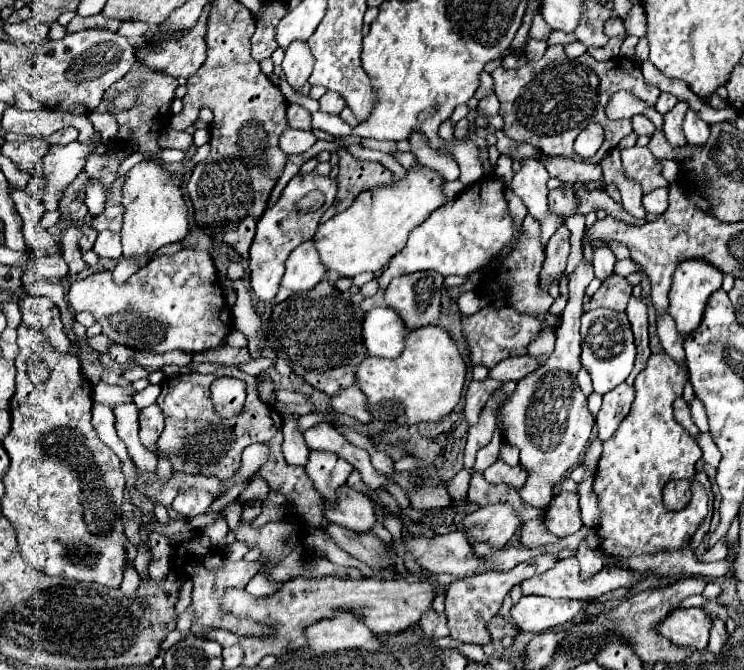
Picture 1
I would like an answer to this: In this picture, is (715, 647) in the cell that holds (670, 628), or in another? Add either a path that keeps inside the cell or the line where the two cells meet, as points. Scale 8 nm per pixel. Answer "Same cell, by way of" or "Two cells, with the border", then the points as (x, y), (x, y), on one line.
Two cells, with the border (707, 650), (710, 639), (710, 630), (713, 624), (713, 617)

